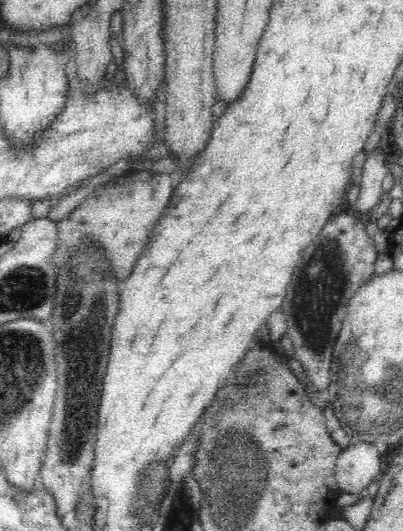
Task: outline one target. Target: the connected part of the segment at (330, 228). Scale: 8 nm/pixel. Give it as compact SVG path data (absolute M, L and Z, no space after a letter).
M341 212L335 214L323 227L323 230L313 239L313 242L303 250L299 266L294 268L291 284L286 293L285 301L282 303L281 311L285 314L287 323L286 336L292 340L295 353L292 358L302 363L307 374L306 383L303 383L305 392L312 390L327 390L329 386L331 368L331 352L337 336L339 336L343 320L347 315L350 299L360 286L374 275L375 260L377 260L377 250L375 242L369 238L365 231L366 223L363 218L357 216L355 212Z

